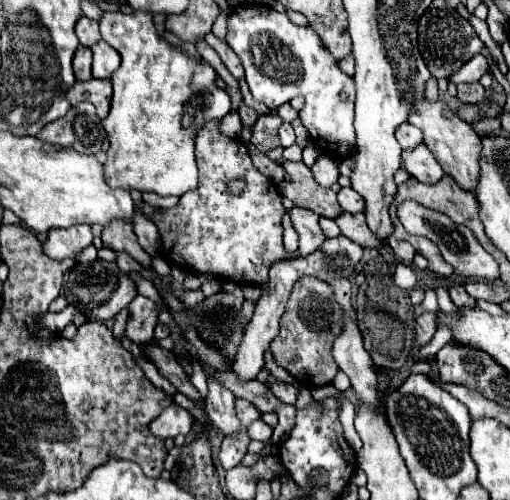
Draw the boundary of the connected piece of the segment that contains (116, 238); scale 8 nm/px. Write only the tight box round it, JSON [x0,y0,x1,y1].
[103,219,153,271]

